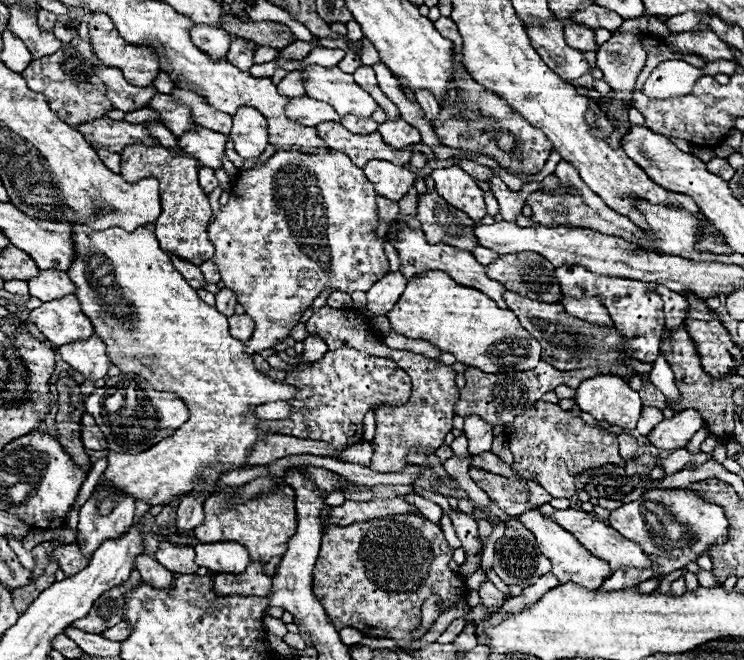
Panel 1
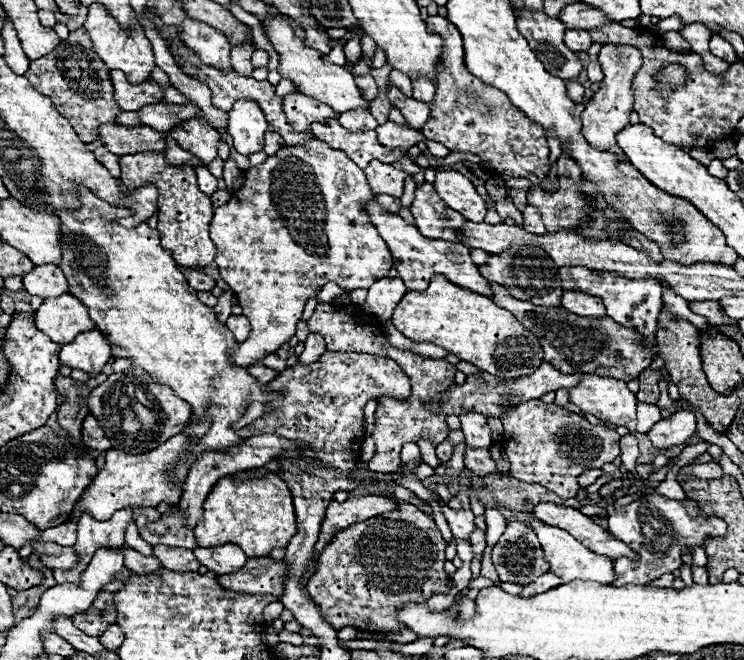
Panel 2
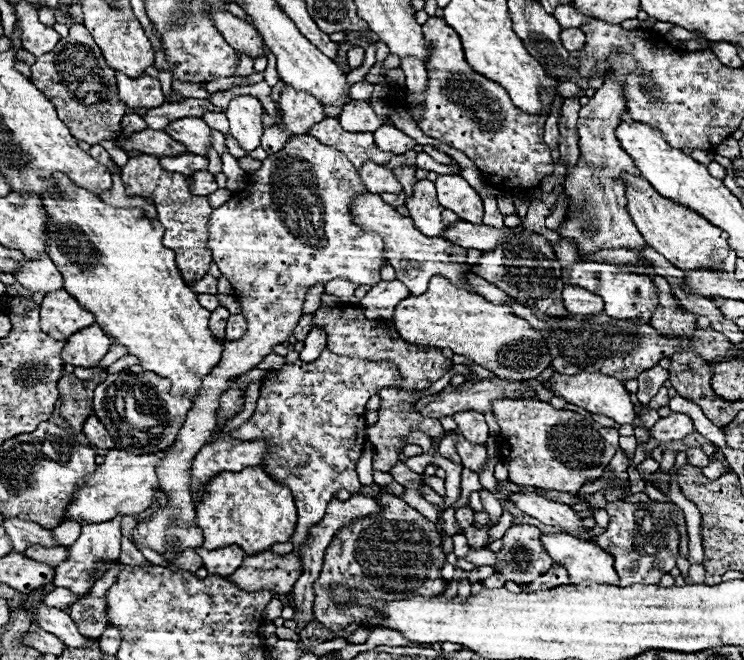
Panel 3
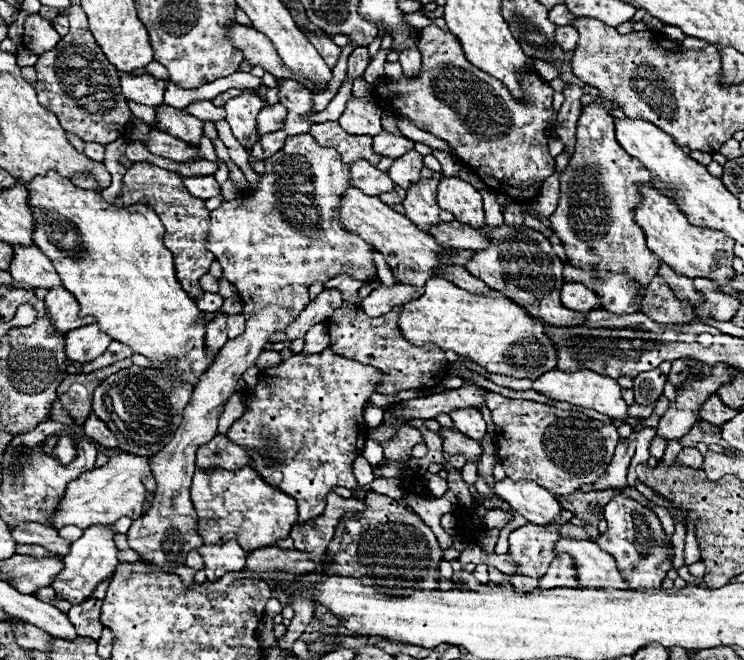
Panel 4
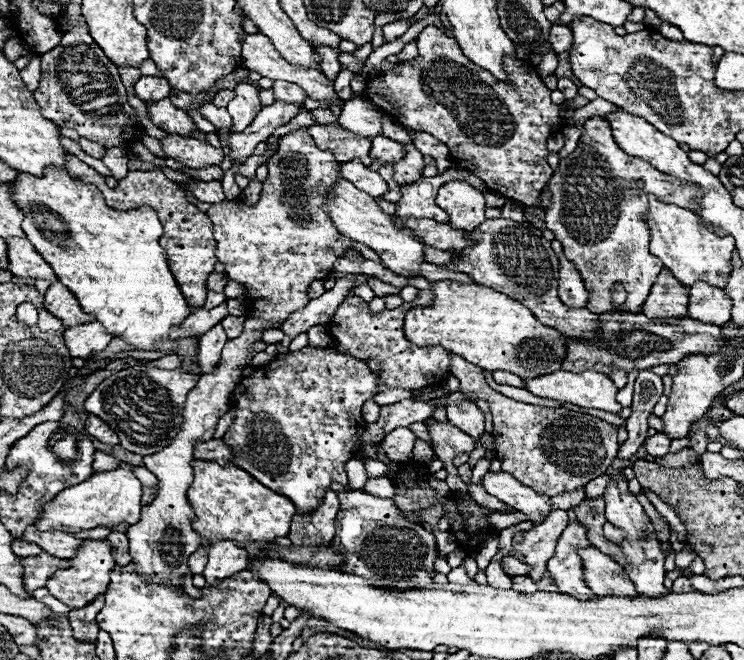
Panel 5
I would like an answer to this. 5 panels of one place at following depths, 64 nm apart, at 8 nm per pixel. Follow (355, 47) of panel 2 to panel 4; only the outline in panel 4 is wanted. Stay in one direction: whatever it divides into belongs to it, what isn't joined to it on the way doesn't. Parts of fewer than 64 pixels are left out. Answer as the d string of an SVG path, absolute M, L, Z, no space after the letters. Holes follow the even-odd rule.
M358 46L358 48L348 56L348 72L346 72L344 82L354 80L354 78L360 78L360 76L364 74L368 62L370 62L368 48L366 48L366 46Z

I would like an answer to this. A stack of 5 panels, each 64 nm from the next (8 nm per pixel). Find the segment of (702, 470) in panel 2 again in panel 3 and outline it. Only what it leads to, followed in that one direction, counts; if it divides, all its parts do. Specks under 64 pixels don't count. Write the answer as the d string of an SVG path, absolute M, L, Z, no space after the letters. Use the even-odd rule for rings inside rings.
M710 456L710 464L704 468L704 476L706 476L706 478L710 478L710 480L716 480L716 478L724 476L726 472L728 472L728 466L726 466L724 462L716 460L714 456Z

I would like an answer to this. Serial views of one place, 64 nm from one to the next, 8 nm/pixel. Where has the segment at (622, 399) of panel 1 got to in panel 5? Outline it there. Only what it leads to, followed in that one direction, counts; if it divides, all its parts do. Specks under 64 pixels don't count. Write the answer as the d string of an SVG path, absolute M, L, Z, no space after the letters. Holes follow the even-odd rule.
M556 370L552 374L546 374L546 376L540 376L540 378L526 378L524 384L526 384L524 388L538 398L568 402L568 404L584 406L584 408L598 408L598 410L606 410L606 412L614 412L614 414L622 408L616 402L618 388L612 384L612 380L606 374L600 374L600 372L594 372L594 370L586 370L586 372L580 372L580 374Z

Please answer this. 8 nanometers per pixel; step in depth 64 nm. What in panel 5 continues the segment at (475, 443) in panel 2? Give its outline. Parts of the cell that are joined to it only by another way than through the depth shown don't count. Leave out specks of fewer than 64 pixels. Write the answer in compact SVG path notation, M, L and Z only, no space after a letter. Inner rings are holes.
M468 400L452 402L446 406L446 412L448 412L448 422L458 426L472 438L480 438L484 434L484 414L474 402Z

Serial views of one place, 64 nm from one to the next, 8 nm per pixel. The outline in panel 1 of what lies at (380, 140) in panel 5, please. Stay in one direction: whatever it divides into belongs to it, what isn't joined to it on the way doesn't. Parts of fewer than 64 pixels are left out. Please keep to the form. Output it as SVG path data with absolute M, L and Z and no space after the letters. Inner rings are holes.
M388 120L378 126L378 132L382 134L382 140L392 148L408 148L414 144L420 144L420 132L410 126L408 122L400 120Z

